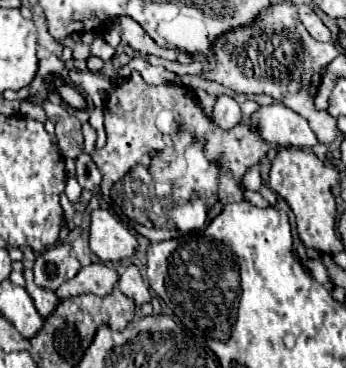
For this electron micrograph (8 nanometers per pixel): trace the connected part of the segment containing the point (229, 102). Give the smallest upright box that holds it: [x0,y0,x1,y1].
[212,95,242,129]

